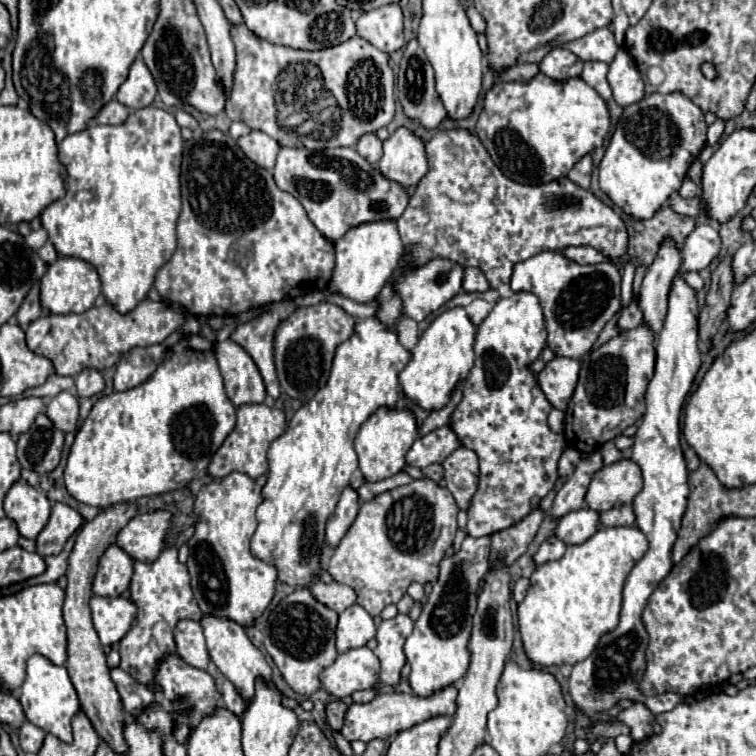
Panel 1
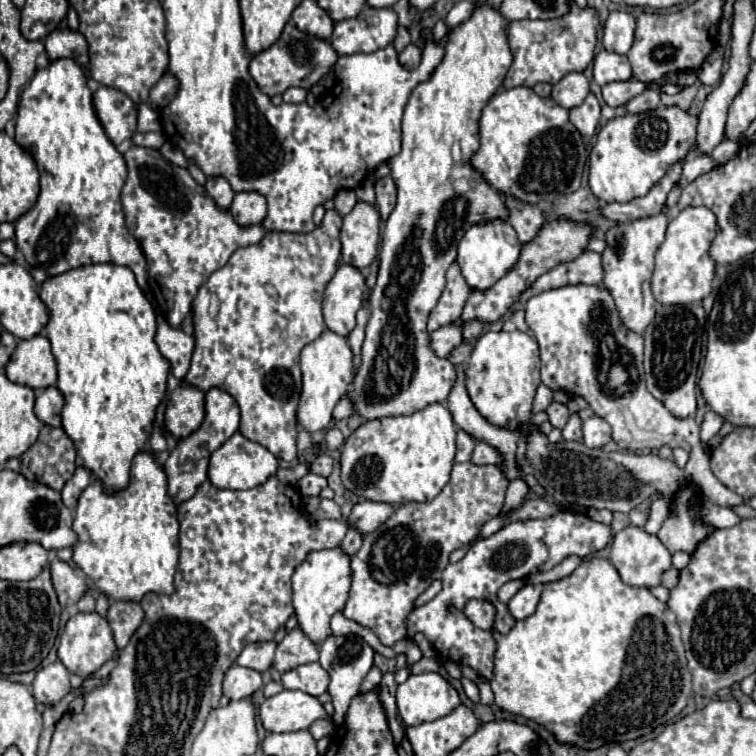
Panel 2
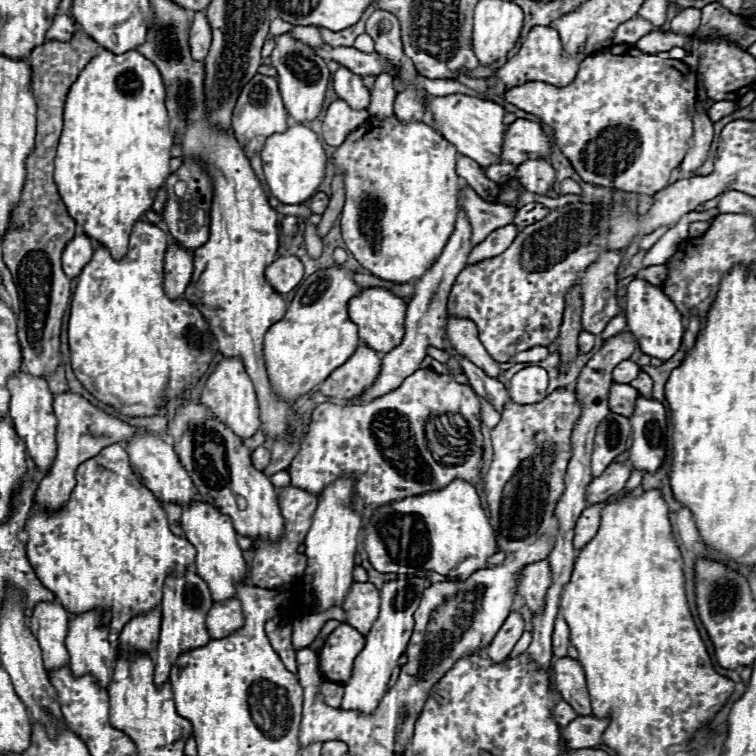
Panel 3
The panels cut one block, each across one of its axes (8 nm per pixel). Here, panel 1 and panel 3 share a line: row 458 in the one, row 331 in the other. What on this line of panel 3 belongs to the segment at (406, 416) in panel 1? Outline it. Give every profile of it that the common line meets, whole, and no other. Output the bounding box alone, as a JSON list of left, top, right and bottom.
[348,286,406,352]

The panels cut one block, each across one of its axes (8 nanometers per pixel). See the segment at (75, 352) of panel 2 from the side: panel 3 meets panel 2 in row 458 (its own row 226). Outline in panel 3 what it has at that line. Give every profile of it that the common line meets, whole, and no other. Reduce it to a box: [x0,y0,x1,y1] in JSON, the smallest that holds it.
[54,50,174,260]

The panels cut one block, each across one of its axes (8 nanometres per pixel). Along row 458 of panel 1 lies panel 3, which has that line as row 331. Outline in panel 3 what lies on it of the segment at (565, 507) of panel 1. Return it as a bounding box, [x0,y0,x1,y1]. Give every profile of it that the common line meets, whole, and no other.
[580,252,622,334]

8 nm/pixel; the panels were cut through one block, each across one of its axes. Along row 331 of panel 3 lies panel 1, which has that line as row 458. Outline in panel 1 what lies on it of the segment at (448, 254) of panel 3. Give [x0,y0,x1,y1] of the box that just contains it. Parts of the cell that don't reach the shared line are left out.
[406,426,458,468]

